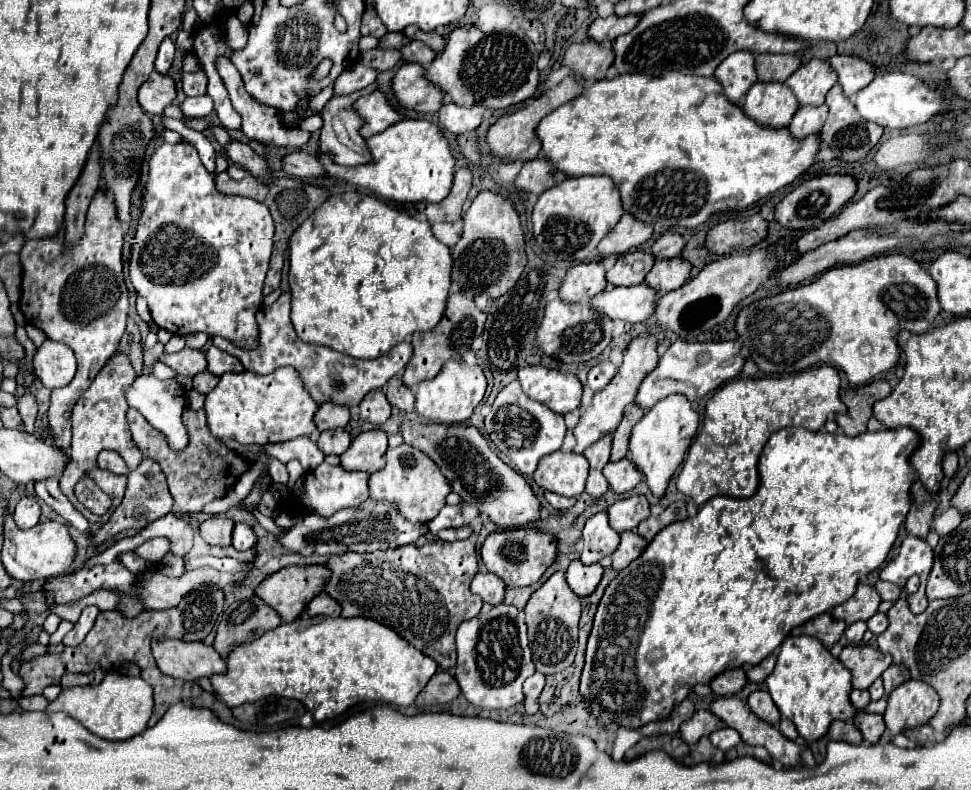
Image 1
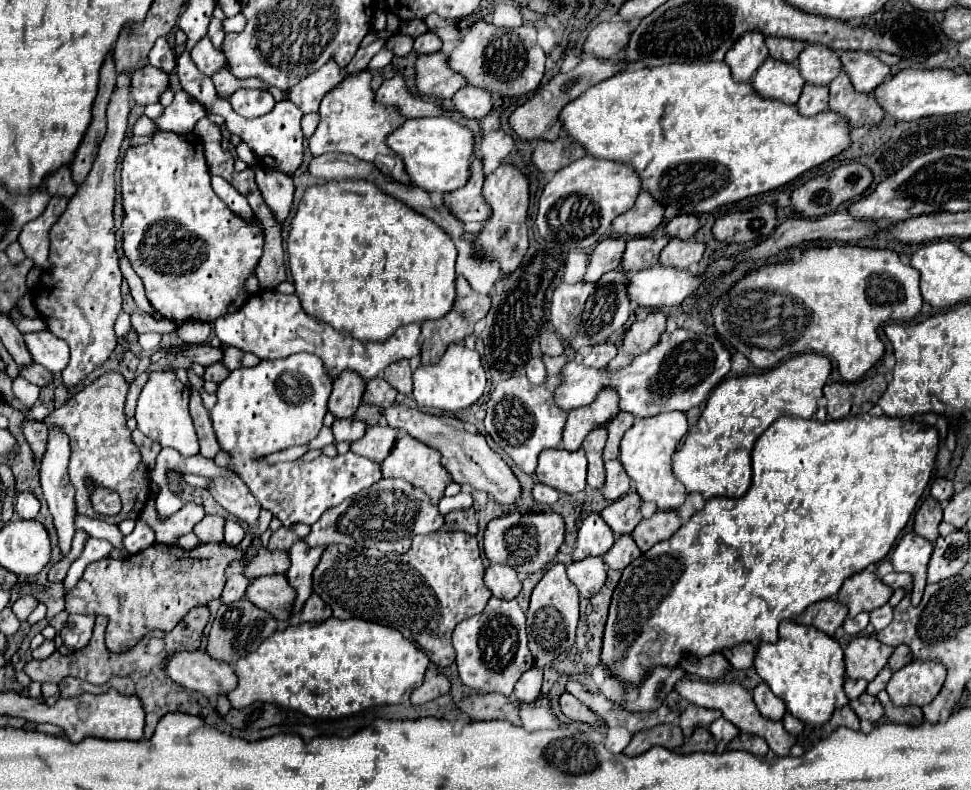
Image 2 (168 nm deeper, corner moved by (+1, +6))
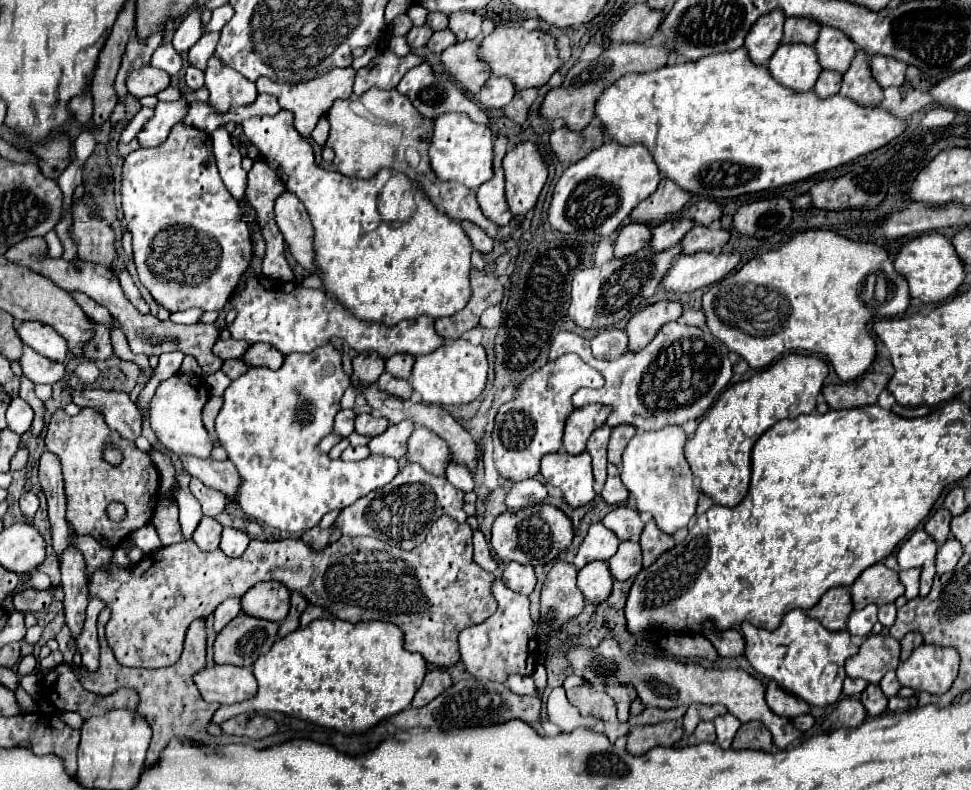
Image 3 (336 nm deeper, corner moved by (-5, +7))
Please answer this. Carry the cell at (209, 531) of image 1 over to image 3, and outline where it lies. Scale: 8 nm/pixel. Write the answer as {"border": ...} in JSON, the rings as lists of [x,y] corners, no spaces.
{"border":[[[202,517],[192,539],[204,551],[210,551],[210,549],[216,549],[220,545],[220,535],[222,535],[222,525],[214,517]]]}

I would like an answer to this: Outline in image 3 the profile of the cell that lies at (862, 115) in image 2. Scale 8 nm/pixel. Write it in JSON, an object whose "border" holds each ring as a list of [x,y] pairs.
{"border":[[[860,51],[850,69],[844,73],[842,77],[842,89],[840,95],[852,99],[858,105],[864,107],[878,107],[882,105],[882,87],[878,83],[874,83],[874,79],[870,77],[870,69],[868,69],[868,55],[864,51]]]}

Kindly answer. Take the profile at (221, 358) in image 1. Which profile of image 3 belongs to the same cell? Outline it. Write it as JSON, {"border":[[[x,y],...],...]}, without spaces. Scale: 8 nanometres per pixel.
{"border":[[[254,343],[248,347],[248,351],[244,353],[244,363],[246,365],[264,365],[270,369],[278,369],[282,365],[284,355],[280,351],[276,351],[274,347],[266,345],[266,343]]]}

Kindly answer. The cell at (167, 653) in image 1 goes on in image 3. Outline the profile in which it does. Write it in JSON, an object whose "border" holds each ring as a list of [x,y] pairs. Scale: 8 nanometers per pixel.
{"border":[[[238,665],[204,667],[192,679],[208,703],[238,703],[258,691],[252,671]]]}

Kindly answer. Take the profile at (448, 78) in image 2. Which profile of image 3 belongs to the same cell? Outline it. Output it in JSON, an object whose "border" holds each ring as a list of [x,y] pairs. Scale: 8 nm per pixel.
{"border":[[[462,41],[448,47],[440,55],[444,73],[448,73],[470,97],[474,97],[490,77],[488,67],[484,67],[484,63],[480,63],[480,57],[476,55],[476,47],[478,45],[474,41]]]}

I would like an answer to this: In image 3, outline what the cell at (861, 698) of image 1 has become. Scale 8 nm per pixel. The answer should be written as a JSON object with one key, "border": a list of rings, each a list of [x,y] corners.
{"border":[[[852,677],[844,679],[844,695],[848,697],[858,697],[866,687],[868,683],[864,679],[852,679]]]}

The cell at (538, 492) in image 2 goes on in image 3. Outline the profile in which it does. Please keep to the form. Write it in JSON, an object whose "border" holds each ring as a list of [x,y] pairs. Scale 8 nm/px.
{"border":[[[524,479],[518,481],[512,491],[506,495],[506,505],[510,509],[524,509],[542,503],[548,497],[548,487],[546,483],[538,479]]]}

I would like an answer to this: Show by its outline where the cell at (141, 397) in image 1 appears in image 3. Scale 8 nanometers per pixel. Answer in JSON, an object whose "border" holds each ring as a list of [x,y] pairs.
{"border":[[[176,373],[170,379],[164,379],[152,401],[150,401],[150,427],[156,433],[158,441],[170,449],[174,455],[194,455],[198,459],[208,459],[212,451],[212,441],[202,425],[200,411],[208,399],[208,389],[198,375],[184,375]]]}

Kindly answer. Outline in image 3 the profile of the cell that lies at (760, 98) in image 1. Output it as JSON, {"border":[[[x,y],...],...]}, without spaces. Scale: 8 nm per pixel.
{"border":[[[802,43],[780,45],[768,61],[770,75],[792,91],[810,91],[820,75],[814,47]]]}

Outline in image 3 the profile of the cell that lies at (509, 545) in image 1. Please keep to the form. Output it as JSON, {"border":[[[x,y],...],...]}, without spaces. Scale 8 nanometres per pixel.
{"border":[[[540,505],[540,511],[534,509],[524,509],[524,513],[514,513],[506,511],[500,517],[496,517],[494,527],[492,527],[492,547],[496,555],[504,561],[516,561],[522,565],[546,565],[558,557],[560,551],[564,551],[572,543],[574,531],[572,531],[572,521],[568,515],[564,515],[558,507],[554,505]]]}

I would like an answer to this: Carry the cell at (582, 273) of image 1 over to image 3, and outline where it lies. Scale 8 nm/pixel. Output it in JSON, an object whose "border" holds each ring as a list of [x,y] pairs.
{"border":[[[628,223],[620,229],[614,243],[614,259],[624,259],[644,249],[650,239],[650,227],[642,223]]]}

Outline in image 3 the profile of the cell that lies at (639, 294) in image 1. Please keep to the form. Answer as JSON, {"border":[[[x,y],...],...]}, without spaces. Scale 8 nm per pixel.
{"border":[[[724,253],[680,255],[680,261],[674,261],[662,277],[660,289],[666,293],[692,293],[696,289],[708,287],[724,279],[724,275],[728,275],[738,265],[738,259],[738,255]]]}

